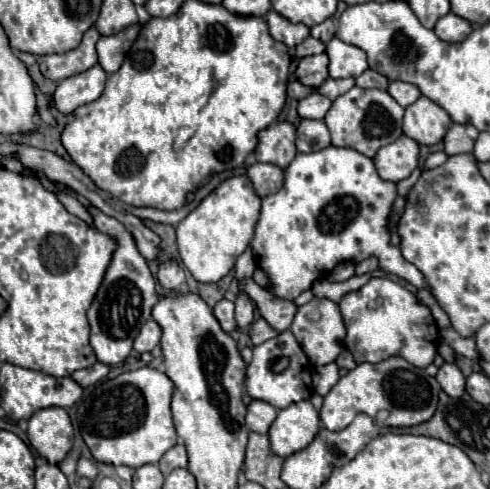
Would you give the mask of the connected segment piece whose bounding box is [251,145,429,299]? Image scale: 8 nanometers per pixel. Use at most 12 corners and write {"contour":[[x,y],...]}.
{"contour":[[359,151],[299,153],[251,251],[295,299],[341,261],[429,285],[389,245],[395,183]]}

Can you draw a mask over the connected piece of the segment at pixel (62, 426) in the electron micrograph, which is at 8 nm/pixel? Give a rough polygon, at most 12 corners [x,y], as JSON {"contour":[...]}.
{"contour":[[61,407],[31,415],[29,443],[51,465],[73,445]]}

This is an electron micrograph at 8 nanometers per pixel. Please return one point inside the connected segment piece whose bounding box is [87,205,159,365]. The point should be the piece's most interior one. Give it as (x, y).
(124, 302)

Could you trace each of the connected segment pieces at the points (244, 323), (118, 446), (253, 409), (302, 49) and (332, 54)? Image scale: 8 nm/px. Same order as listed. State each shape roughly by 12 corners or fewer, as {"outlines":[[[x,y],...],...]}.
{"outlines":[[[241,289],[235,299],[237,327],[245,329],[255,319],[251,297]],[[153,367],[77,409],[95,461],[133,469],[177,443],[173,381]],[[267,401],[247,407],[249,431],[267,433],[277,409]],[[307,37],[293,49],[295,57],[317,55],[325,45],[313,37]],[[337,37],[327,43],[329,77],[357,77],[365,53]]]}

